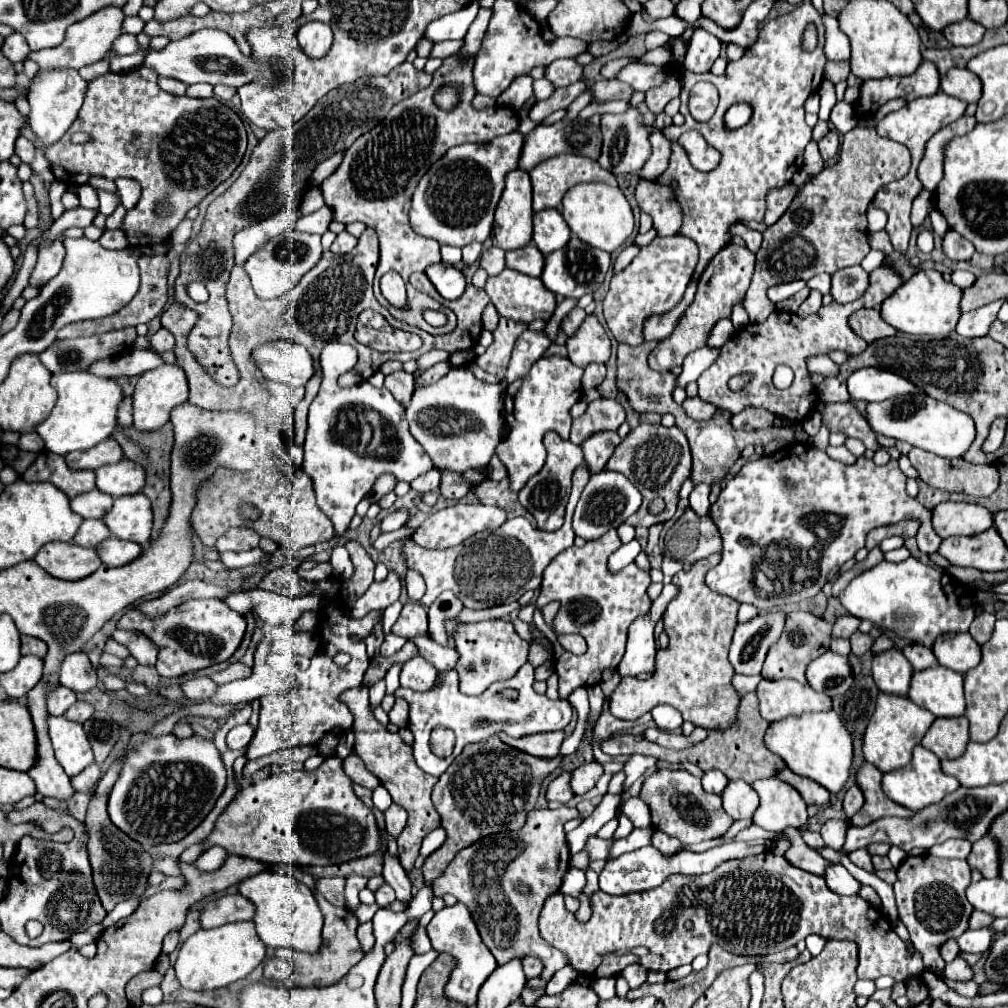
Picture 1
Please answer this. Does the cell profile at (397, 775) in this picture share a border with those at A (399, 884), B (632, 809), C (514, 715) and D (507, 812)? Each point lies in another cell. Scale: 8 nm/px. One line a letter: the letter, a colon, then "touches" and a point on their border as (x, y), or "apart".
A: touches (402, 865)
B: apart
C: touches (420, 766)
D: touches (434, 804)

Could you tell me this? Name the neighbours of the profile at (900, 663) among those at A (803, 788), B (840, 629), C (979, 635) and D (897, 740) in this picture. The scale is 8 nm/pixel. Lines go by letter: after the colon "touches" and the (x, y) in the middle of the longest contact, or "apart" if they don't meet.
A: apart
B: apart
C: apart
D: touches (893, 694)

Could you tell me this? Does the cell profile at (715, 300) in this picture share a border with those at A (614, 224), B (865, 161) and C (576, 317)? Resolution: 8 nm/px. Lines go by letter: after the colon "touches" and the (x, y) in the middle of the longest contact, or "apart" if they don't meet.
A: apart
B: touches (754, 264)
C: apart

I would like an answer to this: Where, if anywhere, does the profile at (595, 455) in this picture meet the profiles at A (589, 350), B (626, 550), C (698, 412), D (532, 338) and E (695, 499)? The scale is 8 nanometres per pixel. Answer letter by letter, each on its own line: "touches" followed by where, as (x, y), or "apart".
A: apart
B: apart
C: apart
D: apart
E: apart

